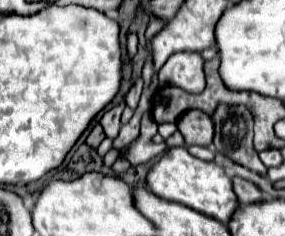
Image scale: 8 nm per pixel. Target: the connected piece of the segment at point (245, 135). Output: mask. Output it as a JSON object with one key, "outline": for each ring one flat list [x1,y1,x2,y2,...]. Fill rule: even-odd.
{"outline":[[218,104,212,114,212,122,216,128,214,148,218,154,224,154,258,174,266,174,266,166,260,162,258,152,252,148,254,120,246,106]]}

